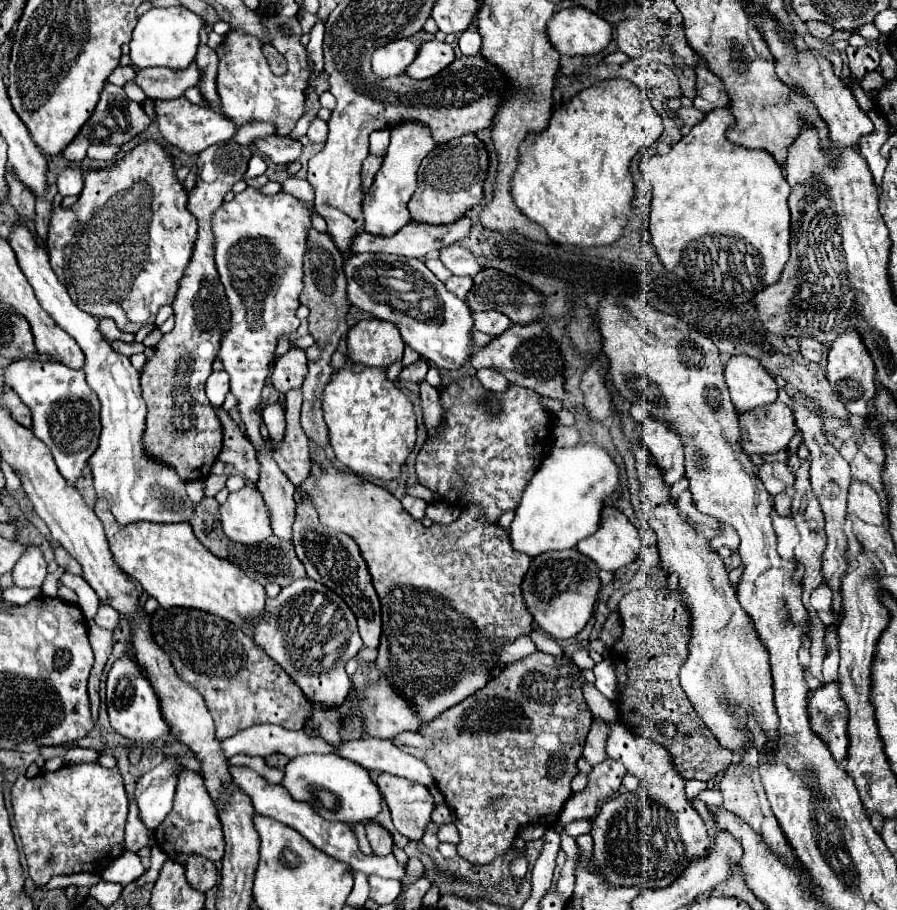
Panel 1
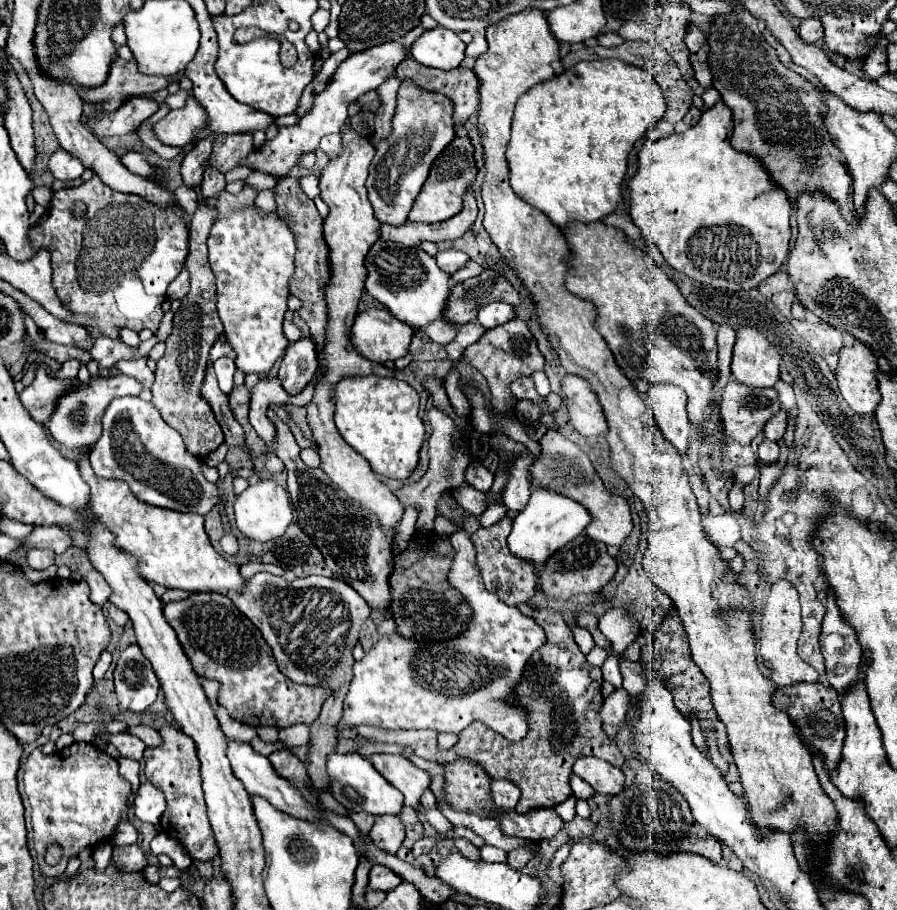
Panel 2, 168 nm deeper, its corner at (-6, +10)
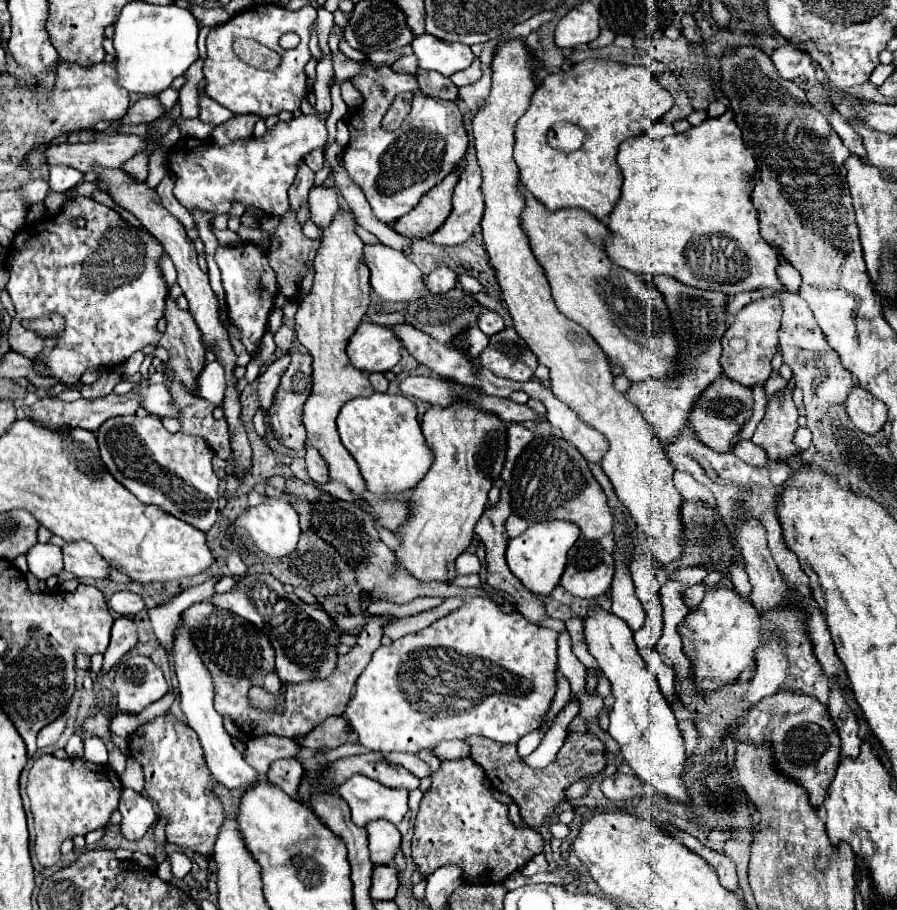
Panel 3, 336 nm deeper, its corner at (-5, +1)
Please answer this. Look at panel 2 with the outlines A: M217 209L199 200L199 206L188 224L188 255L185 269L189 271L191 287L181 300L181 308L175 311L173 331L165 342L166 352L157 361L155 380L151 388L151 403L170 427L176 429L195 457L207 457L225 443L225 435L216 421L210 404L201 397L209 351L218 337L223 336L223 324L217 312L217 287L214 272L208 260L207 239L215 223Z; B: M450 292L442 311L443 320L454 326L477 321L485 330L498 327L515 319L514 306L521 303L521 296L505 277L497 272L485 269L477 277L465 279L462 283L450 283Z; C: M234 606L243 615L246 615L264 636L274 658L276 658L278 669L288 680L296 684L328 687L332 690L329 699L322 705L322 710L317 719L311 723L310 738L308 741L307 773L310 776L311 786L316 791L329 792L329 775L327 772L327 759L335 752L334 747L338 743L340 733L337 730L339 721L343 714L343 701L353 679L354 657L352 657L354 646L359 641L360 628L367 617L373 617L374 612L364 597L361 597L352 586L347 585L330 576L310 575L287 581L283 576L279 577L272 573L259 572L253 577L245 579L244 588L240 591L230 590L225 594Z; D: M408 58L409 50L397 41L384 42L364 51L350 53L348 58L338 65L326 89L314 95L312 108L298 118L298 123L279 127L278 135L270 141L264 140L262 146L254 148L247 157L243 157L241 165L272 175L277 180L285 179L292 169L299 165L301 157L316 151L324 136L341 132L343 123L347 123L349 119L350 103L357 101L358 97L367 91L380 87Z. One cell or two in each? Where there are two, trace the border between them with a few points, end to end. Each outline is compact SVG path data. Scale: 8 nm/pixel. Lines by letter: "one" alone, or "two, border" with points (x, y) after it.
A: one
B: two, border (513, 306), (498, 300), (488, 302), (477, 313), (476, 320)
C: one
D: one

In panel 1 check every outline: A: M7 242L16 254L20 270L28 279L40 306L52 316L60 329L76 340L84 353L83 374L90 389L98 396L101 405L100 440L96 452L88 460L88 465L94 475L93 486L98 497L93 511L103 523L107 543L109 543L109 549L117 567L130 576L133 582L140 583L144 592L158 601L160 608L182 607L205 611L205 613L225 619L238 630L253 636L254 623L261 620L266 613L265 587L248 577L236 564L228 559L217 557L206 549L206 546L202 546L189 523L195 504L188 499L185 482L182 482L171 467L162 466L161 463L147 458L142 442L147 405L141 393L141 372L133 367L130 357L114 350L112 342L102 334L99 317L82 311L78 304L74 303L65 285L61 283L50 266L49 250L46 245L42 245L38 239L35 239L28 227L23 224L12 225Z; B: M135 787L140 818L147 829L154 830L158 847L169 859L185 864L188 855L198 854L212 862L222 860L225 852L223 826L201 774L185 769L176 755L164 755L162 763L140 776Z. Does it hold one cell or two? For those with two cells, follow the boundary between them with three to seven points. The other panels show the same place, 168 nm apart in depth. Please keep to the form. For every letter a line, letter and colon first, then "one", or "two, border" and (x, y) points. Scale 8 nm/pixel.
A: two, border (97, 499), (101, 498), (106, 503), (120, 525), (139, 521), (188, 522)
B: two, border (185, 769), (178, 774), (172, 808), (154, 831)

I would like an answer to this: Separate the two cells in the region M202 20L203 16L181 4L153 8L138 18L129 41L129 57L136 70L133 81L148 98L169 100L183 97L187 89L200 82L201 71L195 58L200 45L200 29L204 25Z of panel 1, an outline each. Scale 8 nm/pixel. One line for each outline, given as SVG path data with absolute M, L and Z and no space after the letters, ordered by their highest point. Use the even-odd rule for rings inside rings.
M180 5L167 8L153 8L138 18L136 28L129 41L130 59L135 70L169 67L170 69L185 69L195 62L200 45L200 29L204 25L203 16L191 8Z
M196 62L185 69L153 67L136 70L134 82L141 87L148 98L174 99L183 97L184 92L200 82L201 71Z

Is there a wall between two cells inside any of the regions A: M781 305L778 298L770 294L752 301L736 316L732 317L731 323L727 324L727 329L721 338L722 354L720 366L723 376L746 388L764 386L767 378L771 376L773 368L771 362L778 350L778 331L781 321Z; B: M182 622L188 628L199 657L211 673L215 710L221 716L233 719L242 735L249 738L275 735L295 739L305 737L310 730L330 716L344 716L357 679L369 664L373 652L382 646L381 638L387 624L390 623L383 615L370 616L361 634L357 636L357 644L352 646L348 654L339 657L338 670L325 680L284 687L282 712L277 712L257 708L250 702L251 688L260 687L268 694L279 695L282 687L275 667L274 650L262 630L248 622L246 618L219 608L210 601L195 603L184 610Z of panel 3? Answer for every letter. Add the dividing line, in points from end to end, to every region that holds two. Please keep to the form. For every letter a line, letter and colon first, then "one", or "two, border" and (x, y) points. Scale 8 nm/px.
A: one
B: one

